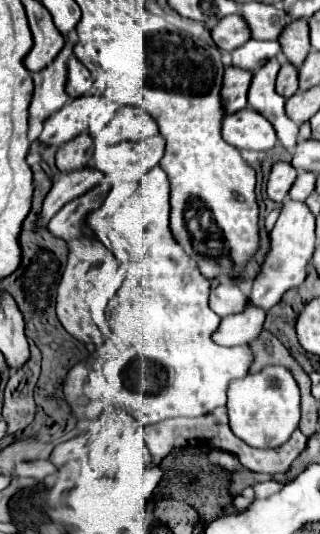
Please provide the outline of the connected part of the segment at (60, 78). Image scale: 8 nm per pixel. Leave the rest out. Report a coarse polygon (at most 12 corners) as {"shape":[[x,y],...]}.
{"shape":[[66,45],[52,65],[34,73],[30,117],[44,121],[70,101],[64,91]]}

